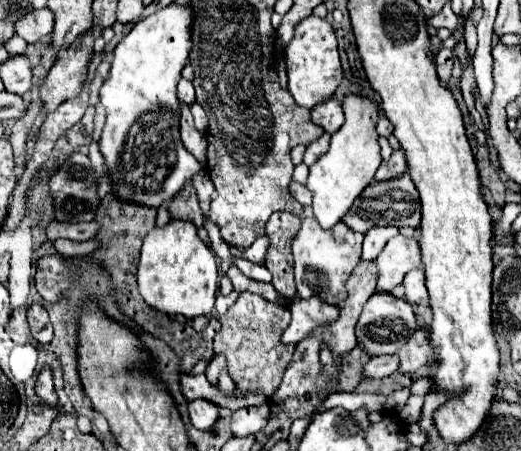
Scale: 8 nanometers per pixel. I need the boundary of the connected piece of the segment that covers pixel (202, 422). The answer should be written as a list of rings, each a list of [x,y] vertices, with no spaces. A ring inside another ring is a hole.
[[[193,399],[189,403],[189,419],[197,429],[209,429],[217,421],[219,407],[207,399]]]

